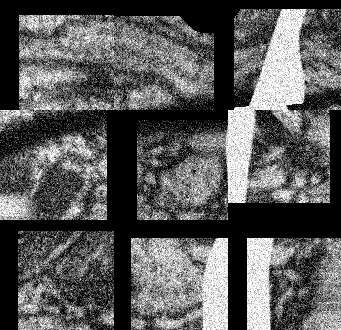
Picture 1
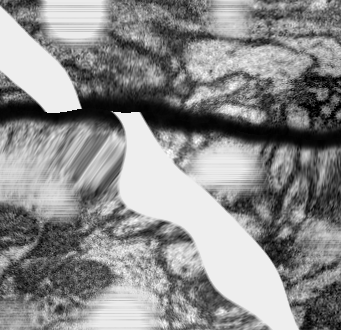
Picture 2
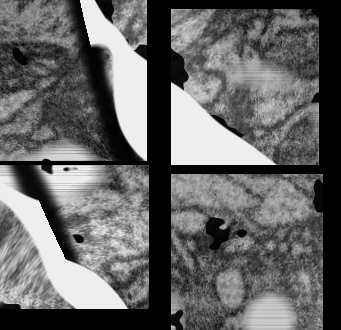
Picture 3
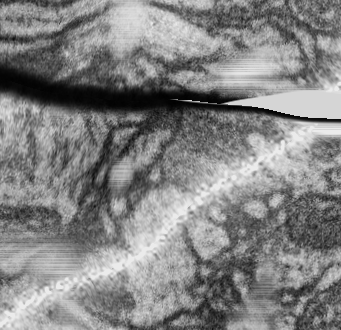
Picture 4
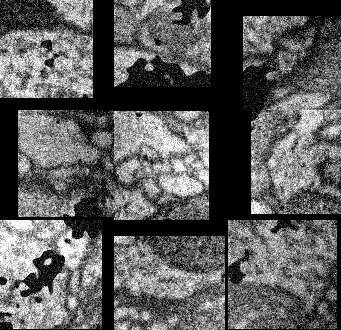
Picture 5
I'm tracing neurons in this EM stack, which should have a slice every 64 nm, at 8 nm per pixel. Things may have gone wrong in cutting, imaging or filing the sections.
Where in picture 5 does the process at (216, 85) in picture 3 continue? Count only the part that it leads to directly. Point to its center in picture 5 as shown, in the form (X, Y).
(72, 250)

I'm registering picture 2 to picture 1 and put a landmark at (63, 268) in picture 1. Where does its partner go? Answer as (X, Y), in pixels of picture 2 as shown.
(68, 281)

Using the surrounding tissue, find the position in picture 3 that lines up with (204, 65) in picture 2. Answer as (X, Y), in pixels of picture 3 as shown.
(176, 195)

